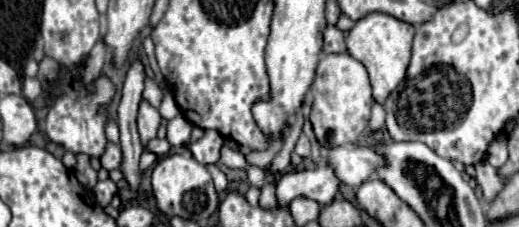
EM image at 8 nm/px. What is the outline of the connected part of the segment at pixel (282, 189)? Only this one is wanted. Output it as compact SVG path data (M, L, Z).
M320 163L314 171L290 171L282 175L276 185L276 197L280 207L286 207L294 197L304 195L320 205L334 199L340 189L340 181L328 163Z

